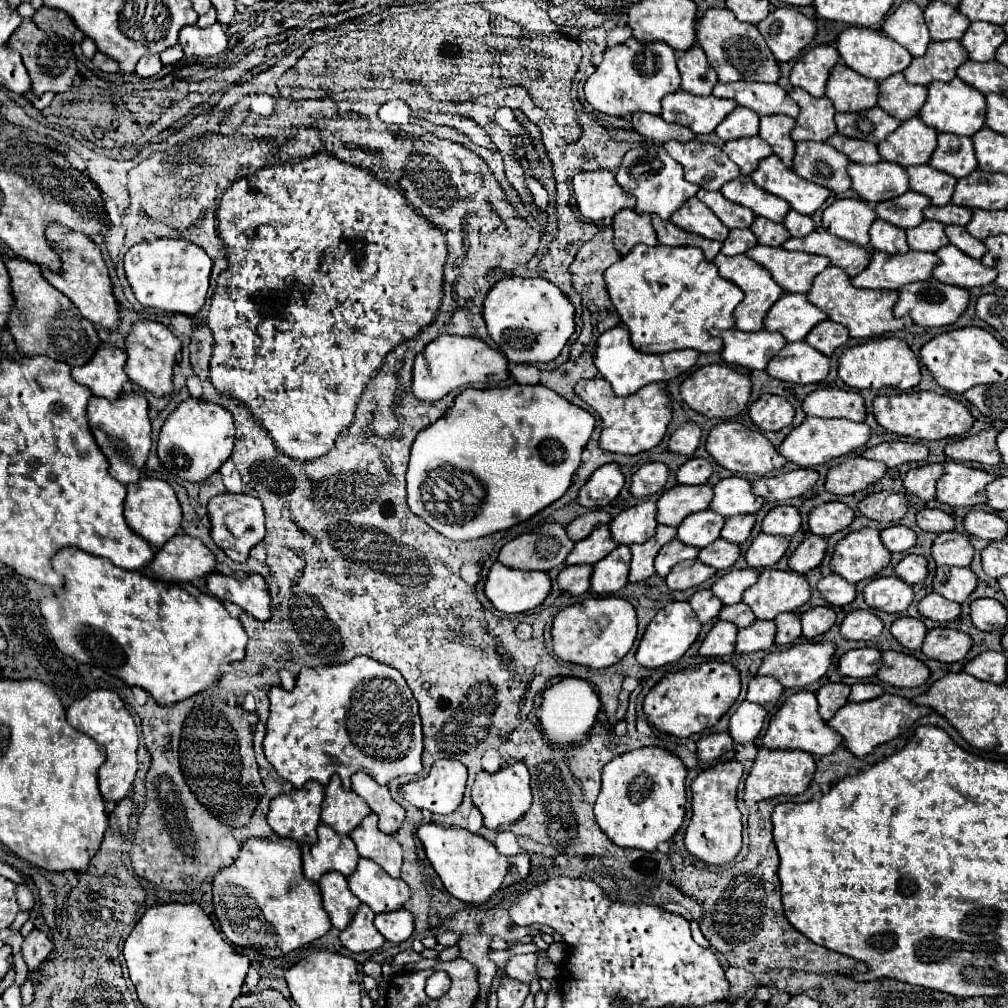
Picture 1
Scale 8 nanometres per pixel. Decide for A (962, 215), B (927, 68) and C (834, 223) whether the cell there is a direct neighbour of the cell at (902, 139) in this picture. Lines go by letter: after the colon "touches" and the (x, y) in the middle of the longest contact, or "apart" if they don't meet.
A: apart
B: apart
C: apart

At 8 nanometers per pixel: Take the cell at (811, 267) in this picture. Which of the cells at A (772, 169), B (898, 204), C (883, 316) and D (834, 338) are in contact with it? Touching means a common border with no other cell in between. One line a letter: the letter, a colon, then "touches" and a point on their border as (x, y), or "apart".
A: apart
B: apart
C: touches (816, 275)
D: apart

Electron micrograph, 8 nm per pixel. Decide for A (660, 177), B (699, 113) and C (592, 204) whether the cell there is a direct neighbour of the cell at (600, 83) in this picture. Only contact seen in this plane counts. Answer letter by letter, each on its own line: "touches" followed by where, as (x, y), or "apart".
A: apart
B: touches (665, 96)
C: apart

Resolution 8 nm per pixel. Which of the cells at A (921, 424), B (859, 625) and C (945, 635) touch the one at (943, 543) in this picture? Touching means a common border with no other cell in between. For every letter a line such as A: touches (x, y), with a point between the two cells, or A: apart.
A: apart
B: apart
C: apart

